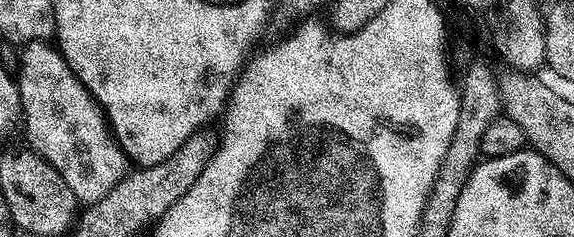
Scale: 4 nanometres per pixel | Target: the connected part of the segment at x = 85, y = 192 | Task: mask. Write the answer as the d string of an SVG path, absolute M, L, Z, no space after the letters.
M30 40L18 49L18 53L17 81L21 98L21 128L27 131L26 143L60 172L79 202L84 205L96 204L102 196L109 194L109 190L113 190L113 186L117 186L129 171L129 162L115 143L102 109L73 74L54 43Z

